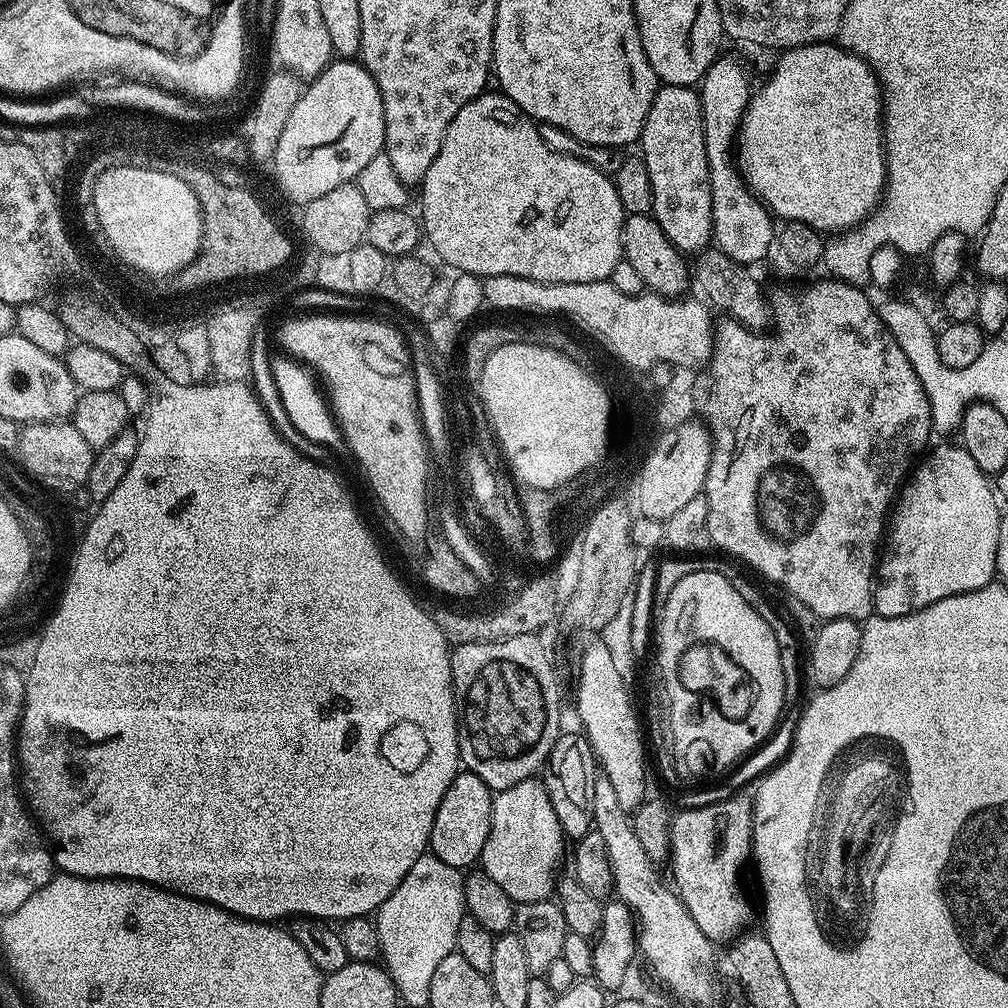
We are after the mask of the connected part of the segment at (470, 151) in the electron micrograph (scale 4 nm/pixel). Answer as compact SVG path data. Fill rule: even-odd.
M488 90L475 96L450 122L446 134L442 138L442 150L438 150L438 158L426 170L420 192L419 219L422 221L422 232L432 243L432 248L449 264L456 268L457 273L468 272L472 276L517 276L518 278L530 278L543 284L565 284L566 282L598 282L609 279L622 258L622 226L626 215L622 202L618 198L618 190L613 177L607 172L599 172L594 166L582 162L573 156L567 156L561 152L550 150L540 137L540 129L519 108L512 99L496 90Z

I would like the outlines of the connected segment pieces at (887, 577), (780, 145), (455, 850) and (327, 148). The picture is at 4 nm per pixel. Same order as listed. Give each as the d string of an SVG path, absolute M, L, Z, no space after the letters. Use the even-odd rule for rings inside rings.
M959 443L940 444L934 448L917 468L915 465L911 469L887 521L886 539L878 556L872 589L872 607L877 616L902 618L914 614L934 602L942 602L942 598L985 588L997 575L995 551L998 550L1002 508L993 481Z
M821 42L818 44L799 44L779 53L776 65L768 76L764 85L757 87L751 93L748 109L740 123L740 131L734 155L736 167L740 170L740 177L748 184L748 188L757 196L773 217L780 216L784 222L804 223L821 234L839 234L858 227L871 215L881 203L886 192L888 167L884 157L884 97L880 87L880 79L873 72L871 66L861 56L847 52L836 42Z
M467 770L457 772L446 794L442 794L442 802L434 818L430 841L431 855L446 862L446 866L461 870L471 869L479 861L486 846L486 838L490 834L493 795L492 789L486 786L486 782L482 782L482 778L478 778L478 774Z
M336 58L328 69L311 81L312 84L301 91L298 106L286 121L286 130L278 138L276 153L270 161L270 168L276 171L276 180L280 188L297 206L309 204L314 198L322 198L330 190L343 184L350 184L360 175L362 166L366 166L375 156L384 150L384 107L382 94L372 75L364 69L363 63L352 58Z

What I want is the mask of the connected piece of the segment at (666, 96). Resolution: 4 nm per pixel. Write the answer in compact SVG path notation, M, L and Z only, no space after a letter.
M664 84L657 88L650 114L646 114L638 152L646 162L646 170L650 170L650 186L654 190L651 215L655 216L658 226L662 226L662 234L670 238L679 252L703 252L713 243L712 199L706 138L702 134L702 110L695 87Z

